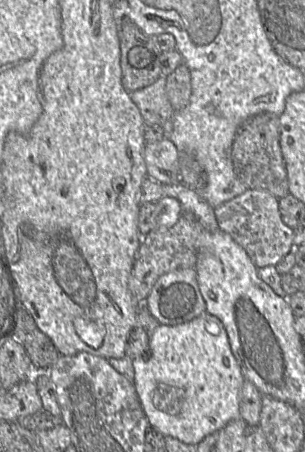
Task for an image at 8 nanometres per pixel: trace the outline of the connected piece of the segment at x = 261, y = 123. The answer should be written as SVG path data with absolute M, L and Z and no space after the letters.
M262 112L247 118L234 138L231 159L234 170L248 189L268 191L277 199L289 194L287 171L280 147L280 120L277 115Z

